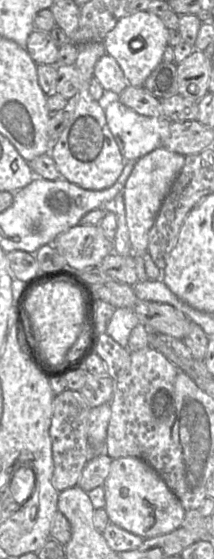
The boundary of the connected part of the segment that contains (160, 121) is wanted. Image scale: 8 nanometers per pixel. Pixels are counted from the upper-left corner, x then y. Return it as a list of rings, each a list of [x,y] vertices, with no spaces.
[[[118,99],[105,110],[107,125],[126,161],[137,161],[163,146],[171,122],[164,117],[147,117],[124,106]]]

